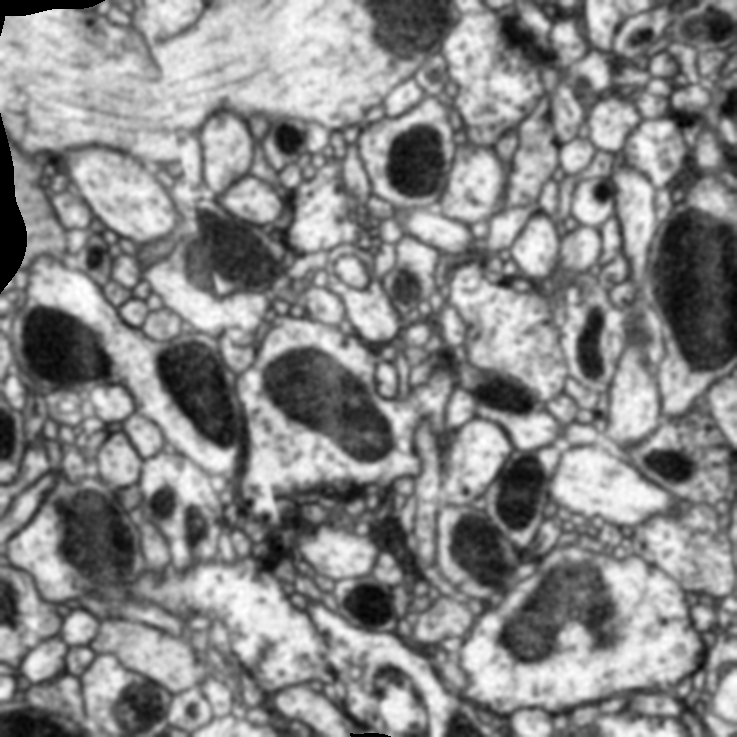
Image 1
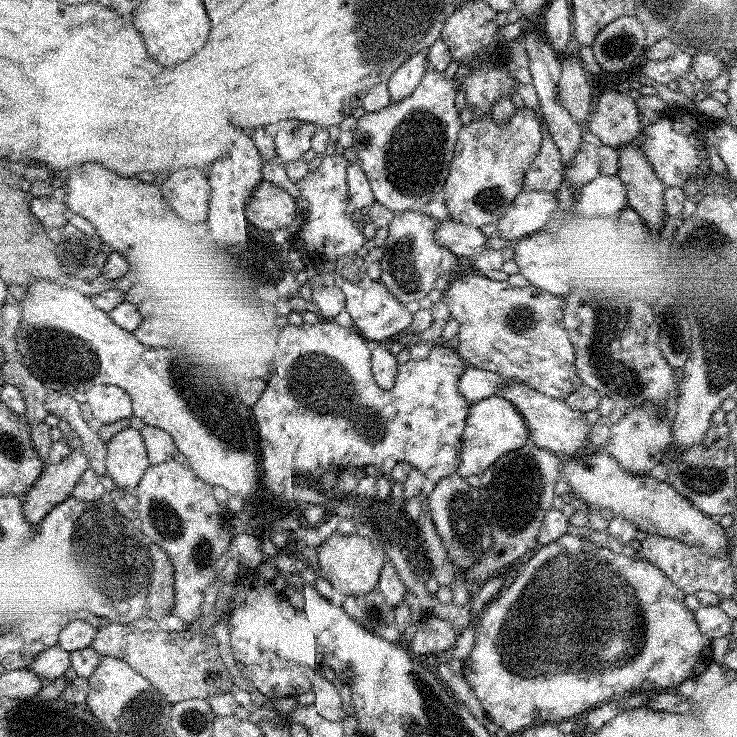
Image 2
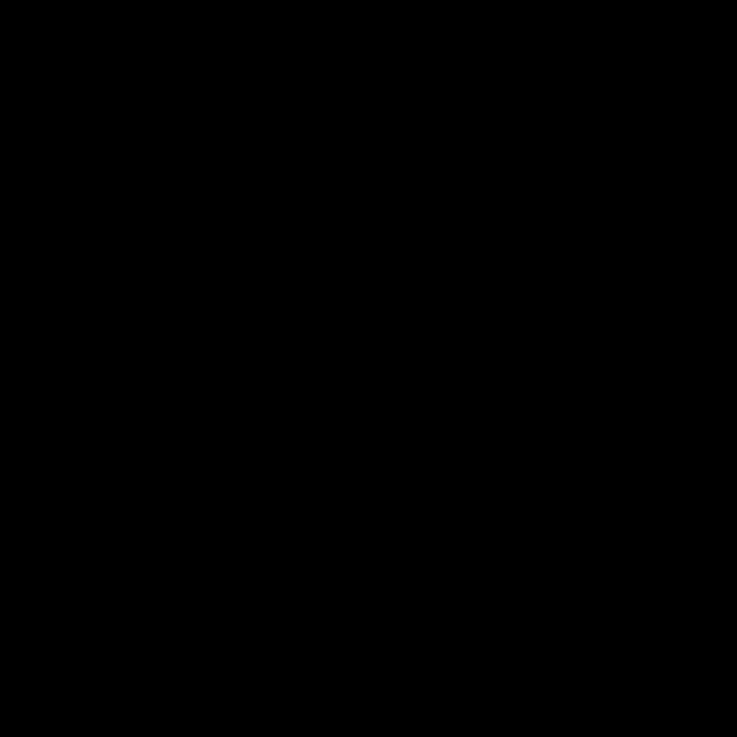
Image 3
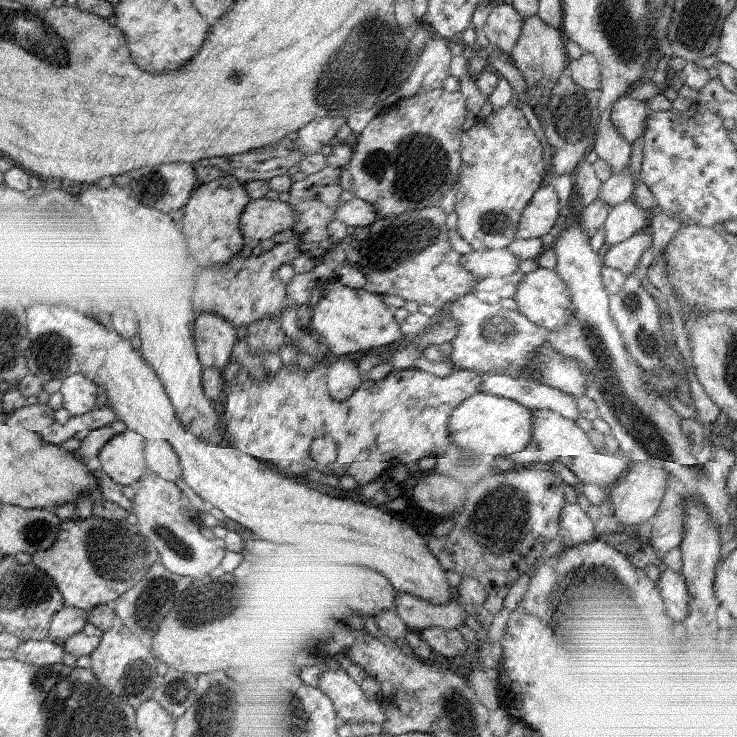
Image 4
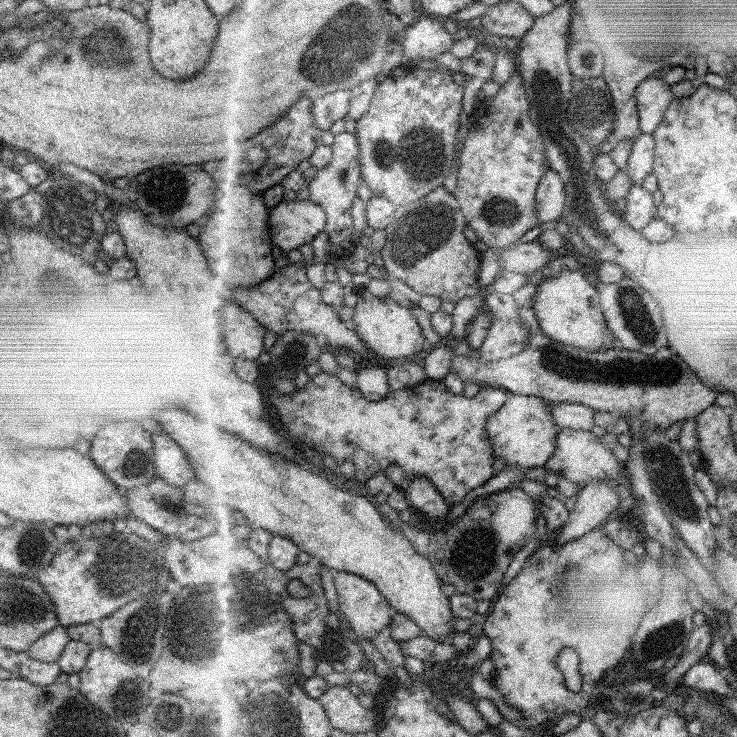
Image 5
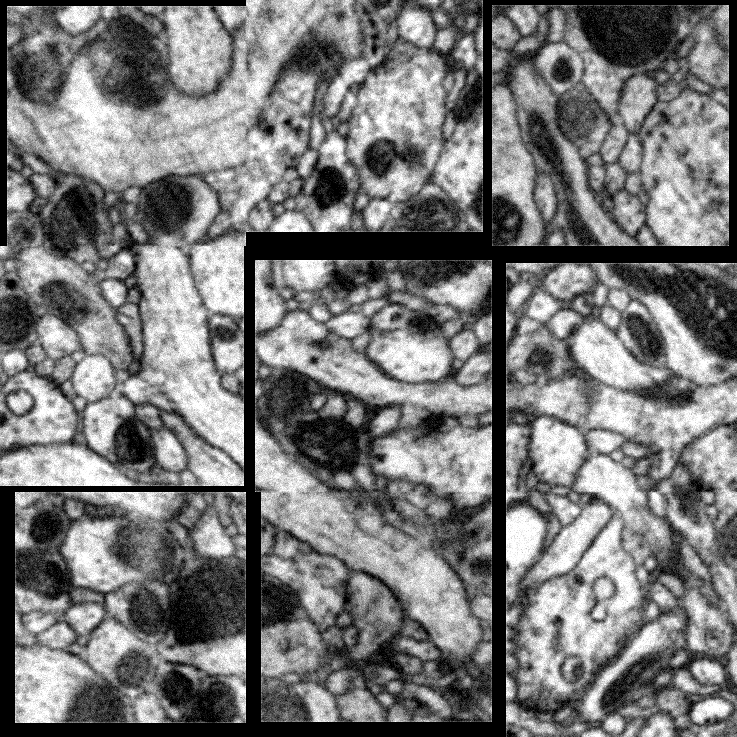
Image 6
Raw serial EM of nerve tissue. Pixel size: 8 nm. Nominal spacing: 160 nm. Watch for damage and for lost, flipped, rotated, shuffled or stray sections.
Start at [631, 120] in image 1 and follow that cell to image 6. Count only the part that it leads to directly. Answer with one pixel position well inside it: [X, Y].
[639, 96]

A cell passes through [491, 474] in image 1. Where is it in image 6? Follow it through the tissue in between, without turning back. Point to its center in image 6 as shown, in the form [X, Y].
[557, 451]

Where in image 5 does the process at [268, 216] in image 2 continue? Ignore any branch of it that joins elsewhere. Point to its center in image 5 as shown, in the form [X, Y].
[292, 224]

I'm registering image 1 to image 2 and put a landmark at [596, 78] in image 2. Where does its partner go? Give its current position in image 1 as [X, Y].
[606, 76]

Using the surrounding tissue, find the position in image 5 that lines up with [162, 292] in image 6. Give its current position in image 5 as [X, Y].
[171, 290]

